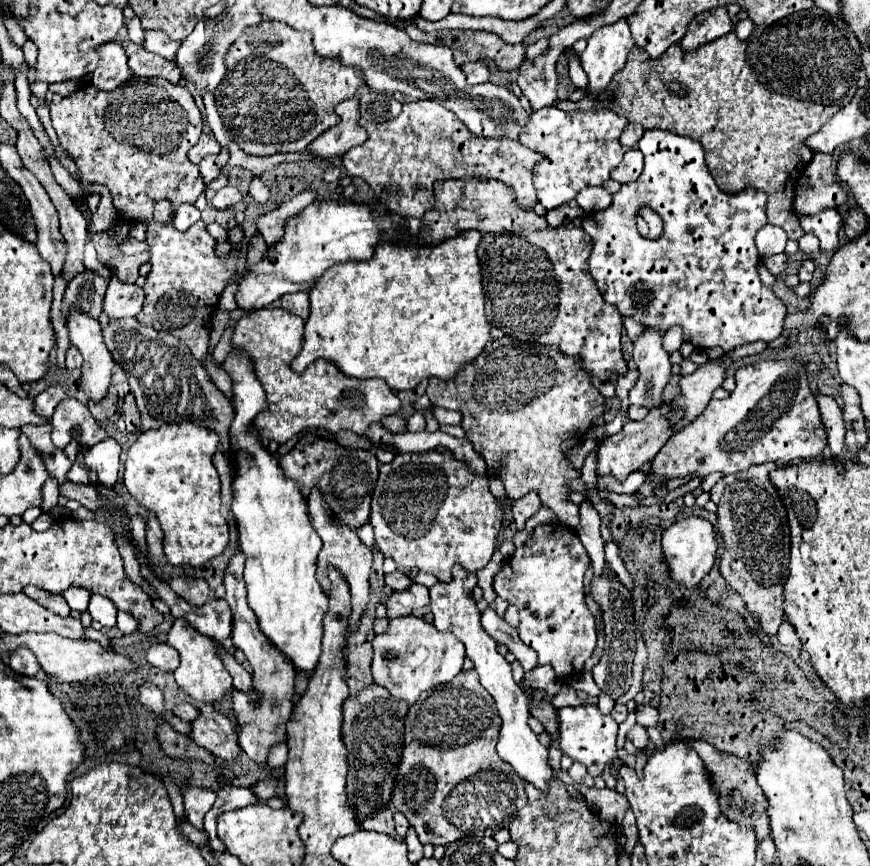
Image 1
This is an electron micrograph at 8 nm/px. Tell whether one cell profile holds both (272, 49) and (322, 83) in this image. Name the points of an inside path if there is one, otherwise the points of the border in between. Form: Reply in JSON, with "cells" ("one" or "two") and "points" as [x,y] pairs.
{"cells":"one","points":[[297,70]]}

